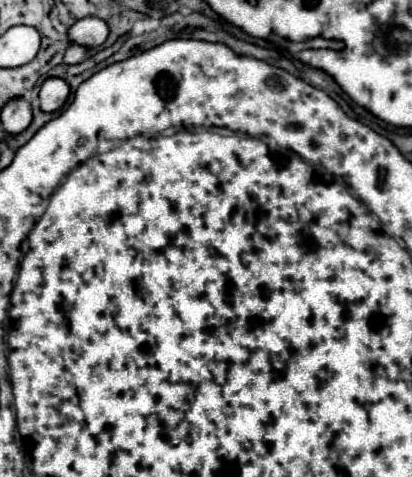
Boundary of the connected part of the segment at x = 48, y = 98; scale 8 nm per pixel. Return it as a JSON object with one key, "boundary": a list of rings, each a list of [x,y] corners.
{"boundary":[[[48,78],[40,88],[40,110],[42,112],[60,110],[68,94],[70,94],[70,88],[62,78]]]}

